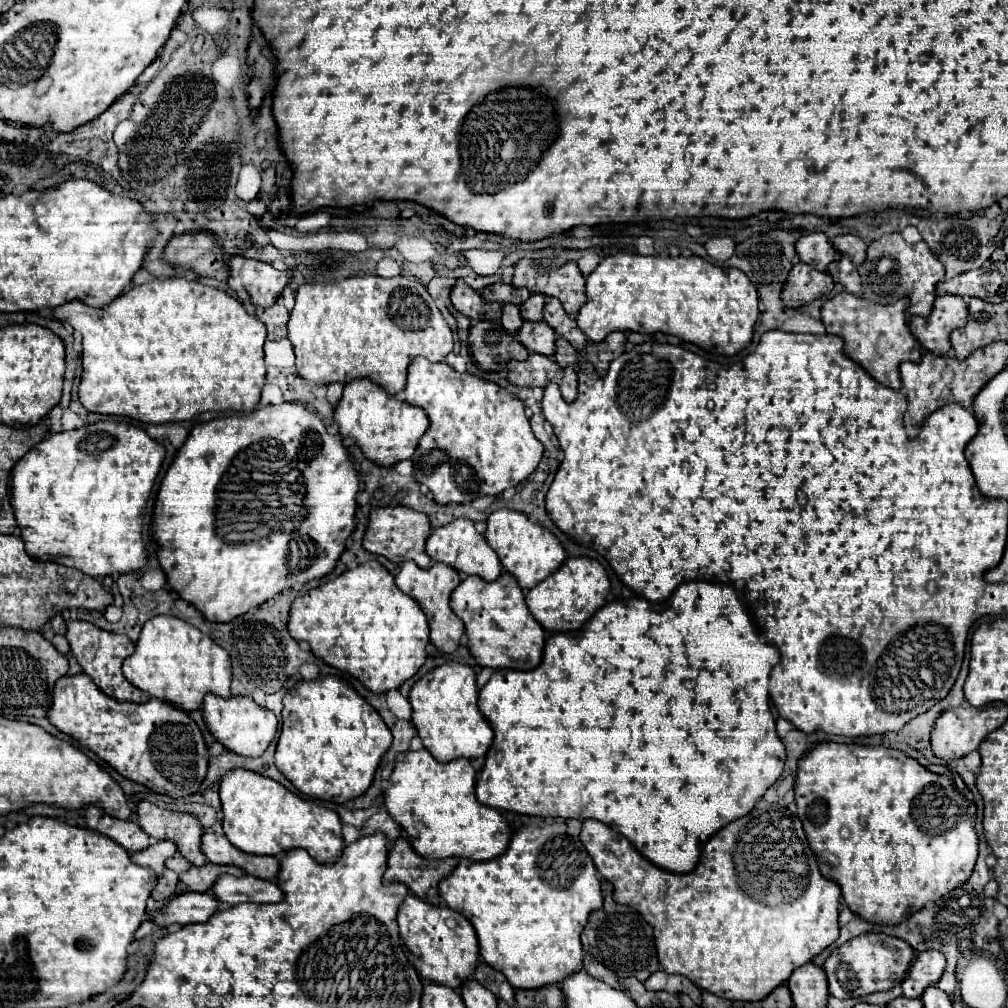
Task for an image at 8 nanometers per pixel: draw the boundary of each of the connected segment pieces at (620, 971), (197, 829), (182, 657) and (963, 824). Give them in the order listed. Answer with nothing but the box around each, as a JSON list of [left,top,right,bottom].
[[581,904,659,982],[137,800,205,866],[123,616,233,712],[795,742,977,924]]

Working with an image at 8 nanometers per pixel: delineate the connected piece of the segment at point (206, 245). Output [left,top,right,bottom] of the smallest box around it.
[161,232,229,278]

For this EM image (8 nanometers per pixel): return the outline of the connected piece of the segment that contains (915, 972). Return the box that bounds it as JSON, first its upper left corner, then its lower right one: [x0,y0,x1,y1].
[901,950,945,998]

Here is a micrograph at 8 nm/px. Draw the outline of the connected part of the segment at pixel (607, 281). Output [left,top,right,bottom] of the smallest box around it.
[577,252,759,356]

